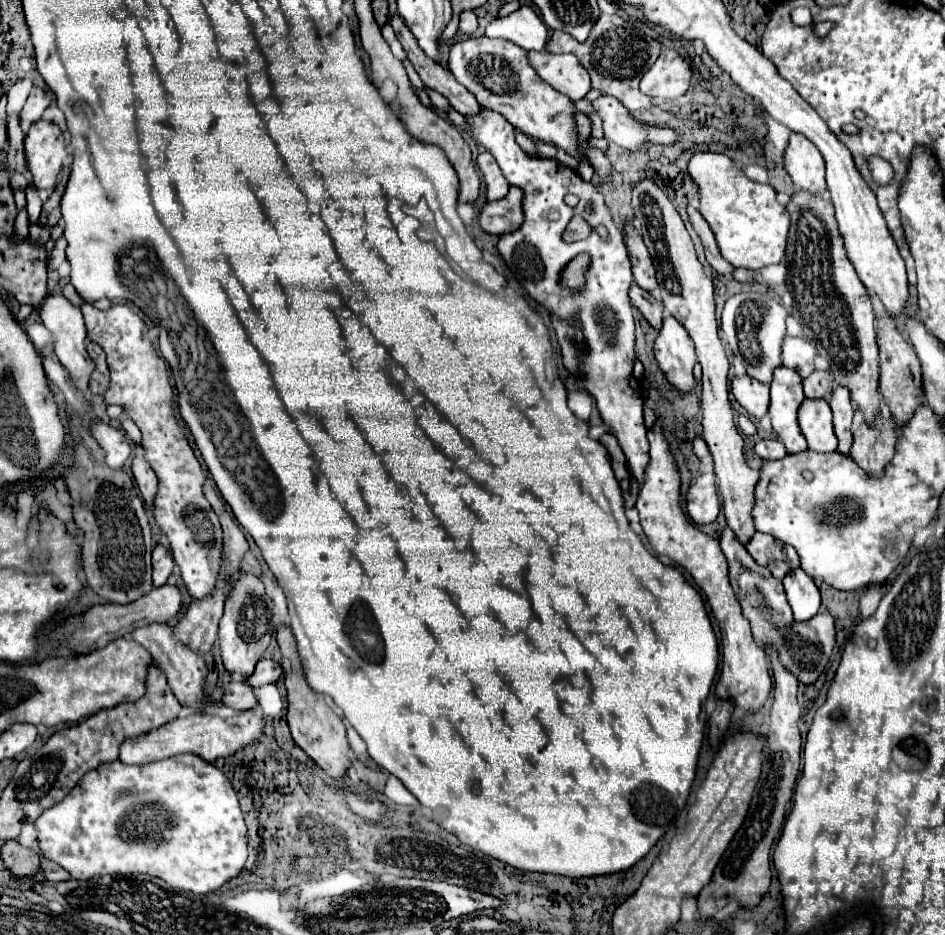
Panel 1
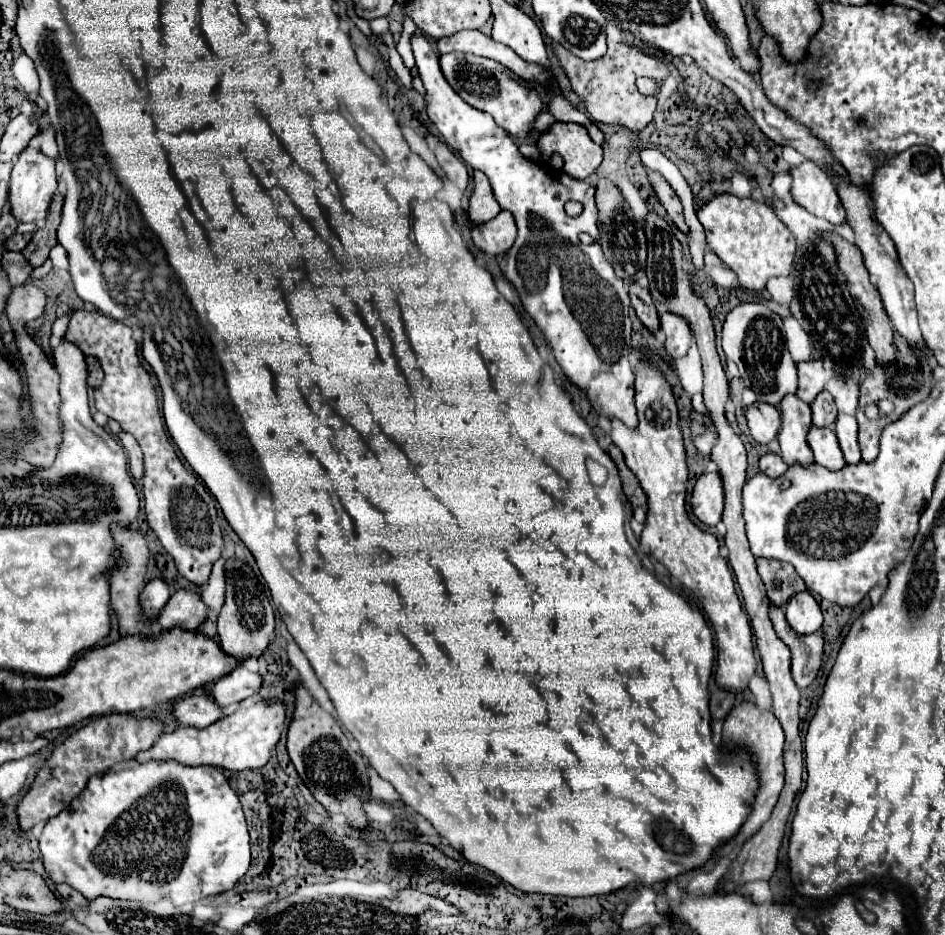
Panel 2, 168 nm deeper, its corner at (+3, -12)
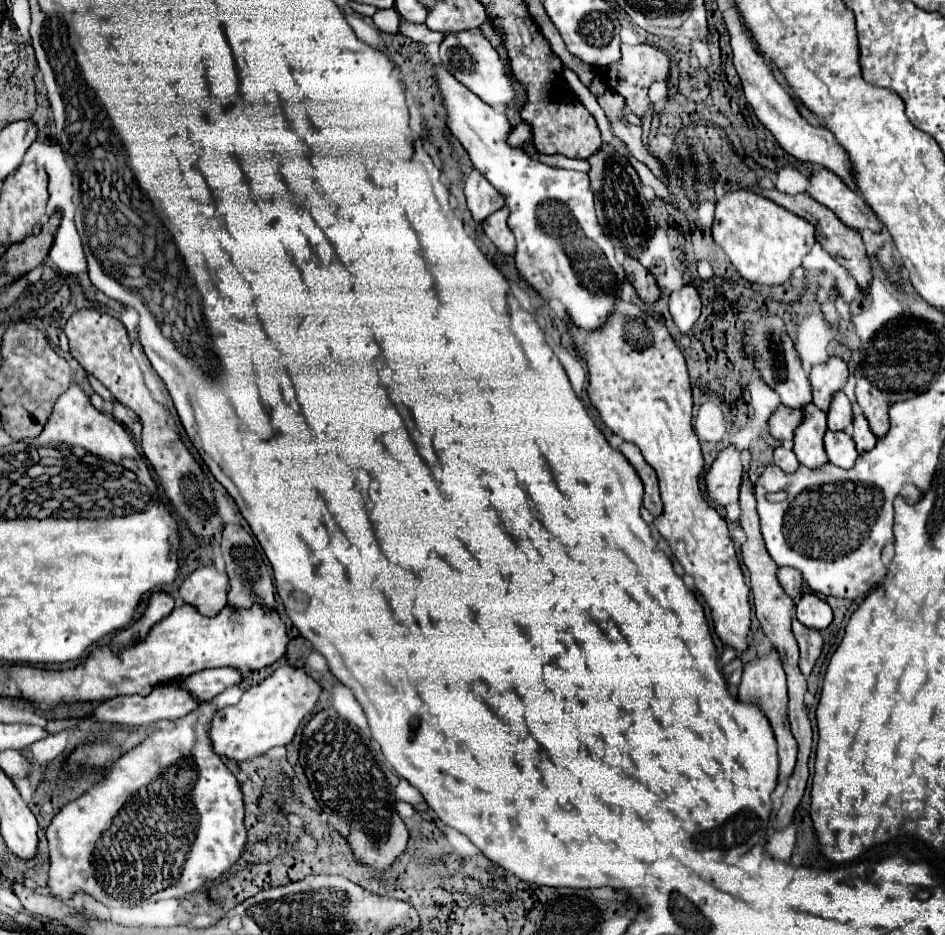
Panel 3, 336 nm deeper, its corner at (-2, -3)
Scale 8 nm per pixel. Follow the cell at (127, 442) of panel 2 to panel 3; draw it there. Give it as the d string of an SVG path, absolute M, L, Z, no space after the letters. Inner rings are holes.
M112 400L112 416L122 422L134 438L140 438L140 432L142 432L142 424L140 424L140 418L136 416L136 412L132 412L128 406L120 404L118 400Z

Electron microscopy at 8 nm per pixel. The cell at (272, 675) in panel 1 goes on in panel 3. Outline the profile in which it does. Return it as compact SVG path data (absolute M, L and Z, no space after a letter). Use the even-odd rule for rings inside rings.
M212 668L212 670L202 670L188 678L178 680L178 686L190 692L198 702L210 702L224 688L232 684L240 684L240 680L242 676L234 668Z

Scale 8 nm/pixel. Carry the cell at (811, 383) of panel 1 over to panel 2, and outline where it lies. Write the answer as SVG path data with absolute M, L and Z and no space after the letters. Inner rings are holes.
M821 391L815 401L809 405L815 427L831 427L837 417L837 407L829 391Z

